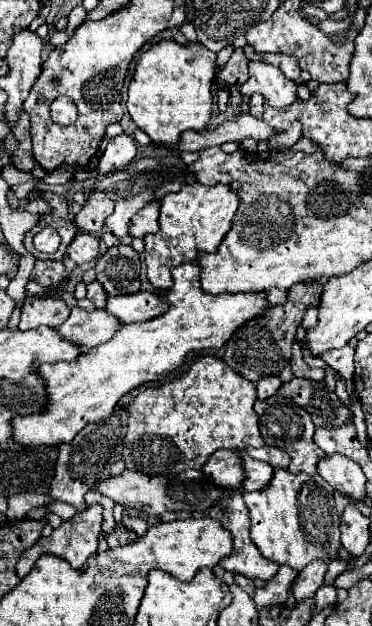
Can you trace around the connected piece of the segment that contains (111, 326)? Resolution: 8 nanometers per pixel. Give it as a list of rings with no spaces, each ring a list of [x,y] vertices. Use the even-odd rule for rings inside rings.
[[[72,308],[70,318],[58,326],[58,332],[66,338],[72,340],[76,344],[80,344],[82,348],[90,350],[106,340],[110,340],[114,336],[114,332],[118,332],[120,324],[118,320],[114,320],[114,316],[110,316],[110,312],[106,310],[82,310],[82,308]]]

